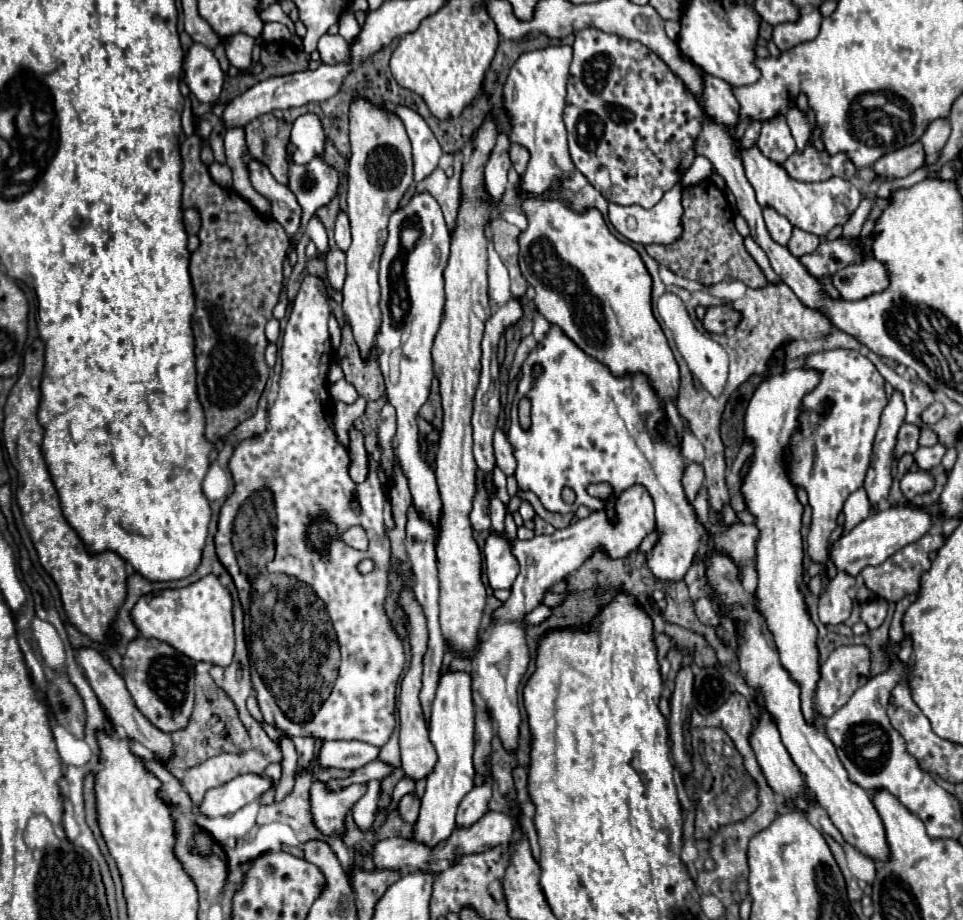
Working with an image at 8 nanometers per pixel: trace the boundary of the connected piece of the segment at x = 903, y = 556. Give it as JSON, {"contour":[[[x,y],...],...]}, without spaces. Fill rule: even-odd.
{"contour":[[[926,534],[926,536],[920,538],[918,544],[920,544],[920,550],[916,548],[916,544],[908,544],[904,548],[900,548],[900,552],[896,552],[896,556],[890,556],[884,564],[864,568],[864,572],[860,572],[860,574],[866,582],[866,588],[874,594],[880,594],[880,596],[888,598],[888,600],[900,600],[908,594],[916,594],[918,588],[920,588],[922,572],[926,572],[930,568],[928,552],[938,550],[944,544],[944,538],[940,534]]]}

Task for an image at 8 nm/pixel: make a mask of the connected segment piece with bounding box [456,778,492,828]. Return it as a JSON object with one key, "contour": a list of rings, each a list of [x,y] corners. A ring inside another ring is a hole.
{"contour":[[[492,778],[484,780],[484,784],[480,788],[472,788],[464,800],[460,802],[460,808],[458,808],[458,816],[456,816],[456,828],[470,828],[472,824],[476,824],[488,810],[488,800],[492,796],[492,790],[490,790],[490,782]]]}

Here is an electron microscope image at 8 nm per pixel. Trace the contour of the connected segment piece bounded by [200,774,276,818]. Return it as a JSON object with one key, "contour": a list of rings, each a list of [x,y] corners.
{"contour":[[[240,774],[234,780],[230,780],[228,784],[208,790],[204,796],[204,802],[200,806],[200,812],[208,818],[234,814],[242,806],[258,800],[264,792],[268,792],[274,786],[276,786],[276,782],[272,782],[268,776]]]}

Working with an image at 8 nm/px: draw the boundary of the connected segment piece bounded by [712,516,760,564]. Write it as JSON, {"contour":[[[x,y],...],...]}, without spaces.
{"contour":[[[718,516],[720,524],[720,536],[712,536],[714,550],[722,550],[738,564],[744,558],[756,556],[756,544],[760,538],[760,530],[754,524],[736,524],[730,528],[722,526],[722,520]]]}

